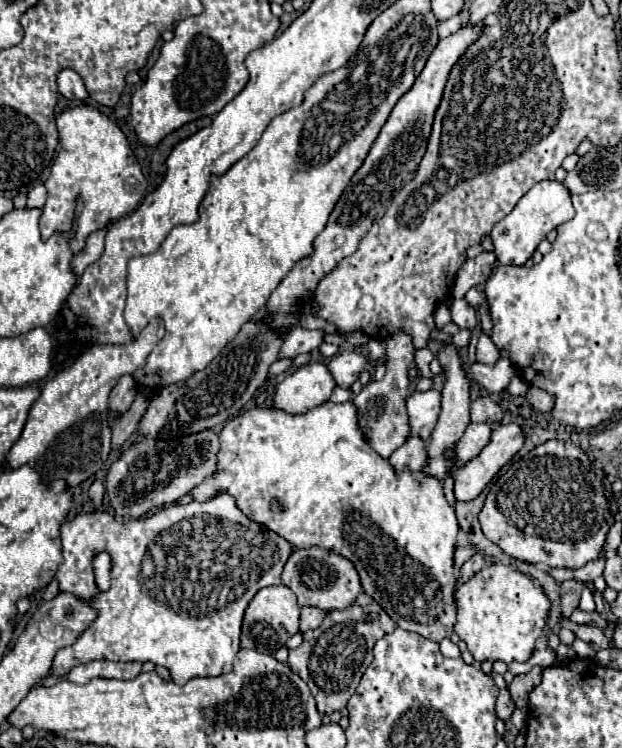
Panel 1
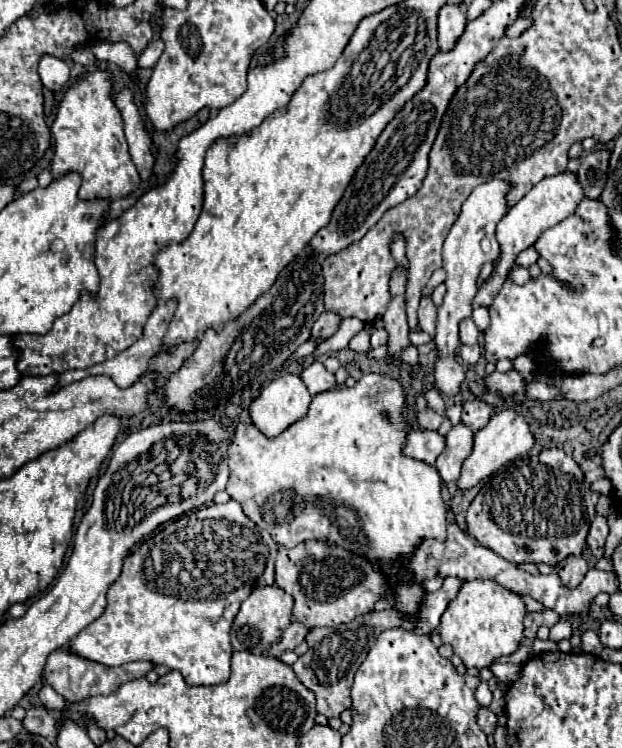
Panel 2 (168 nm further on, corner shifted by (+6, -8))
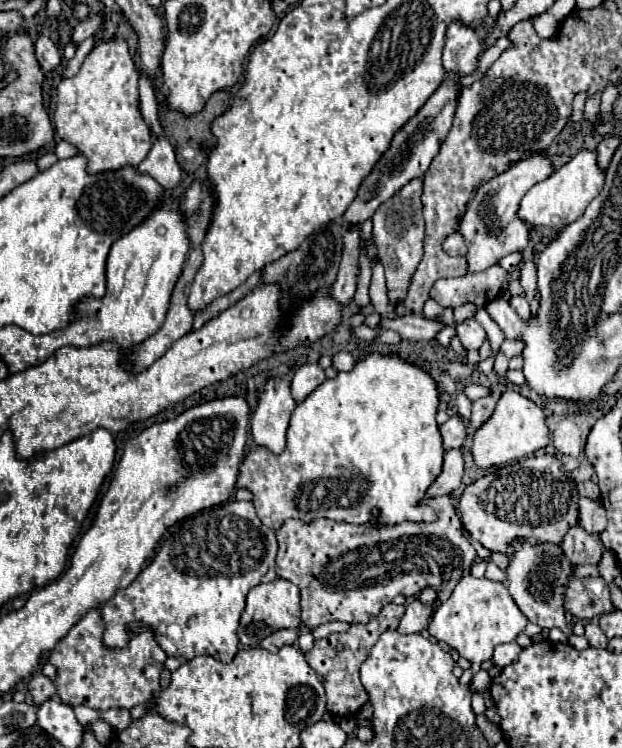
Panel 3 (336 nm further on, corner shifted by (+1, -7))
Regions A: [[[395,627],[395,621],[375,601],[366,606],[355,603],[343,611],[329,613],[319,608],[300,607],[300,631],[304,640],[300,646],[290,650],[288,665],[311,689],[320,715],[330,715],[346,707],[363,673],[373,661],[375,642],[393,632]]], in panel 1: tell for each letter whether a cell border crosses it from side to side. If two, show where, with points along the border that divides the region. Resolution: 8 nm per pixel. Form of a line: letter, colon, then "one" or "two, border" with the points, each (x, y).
A: two, border (326, 613), (317, 627), (303, 633)

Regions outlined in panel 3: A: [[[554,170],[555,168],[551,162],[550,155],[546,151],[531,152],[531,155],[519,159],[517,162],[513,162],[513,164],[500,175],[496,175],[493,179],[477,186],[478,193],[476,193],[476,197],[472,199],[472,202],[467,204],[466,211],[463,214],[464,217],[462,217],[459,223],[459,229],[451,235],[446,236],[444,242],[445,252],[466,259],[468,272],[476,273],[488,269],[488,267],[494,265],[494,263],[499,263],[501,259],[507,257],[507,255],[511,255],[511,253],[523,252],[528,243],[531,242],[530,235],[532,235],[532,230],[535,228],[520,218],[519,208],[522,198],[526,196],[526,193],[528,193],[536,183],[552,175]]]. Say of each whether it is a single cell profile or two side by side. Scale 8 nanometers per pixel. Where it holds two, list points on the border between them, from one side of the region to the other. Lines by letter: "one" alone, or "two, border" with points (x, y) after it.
A: two, border (458, 230), (465, 240), (466, 253), (464, 257)

